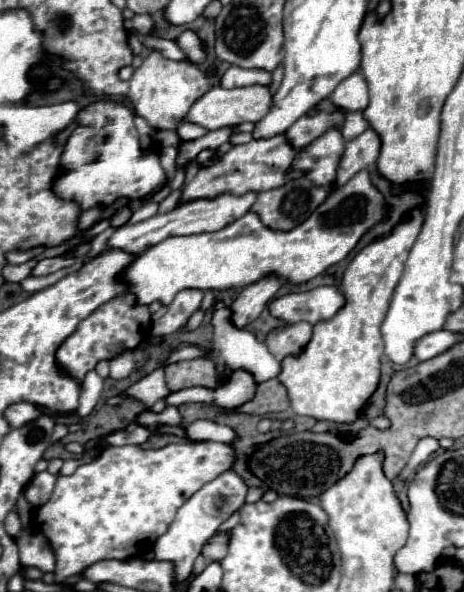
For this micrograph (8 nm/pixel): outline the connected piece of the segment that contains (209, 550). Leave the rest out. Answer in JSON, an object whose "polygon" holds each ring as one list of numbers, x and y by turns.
{"polygon":[[220,531,220,533,216,533,216,535,212,535,206,543,204,543,204,547,202,547,202,555,204,555,204,559,206,559,206,563,214,563,214,561,222,561,224,559,224,555,228,553,228,533,226,531]]}

